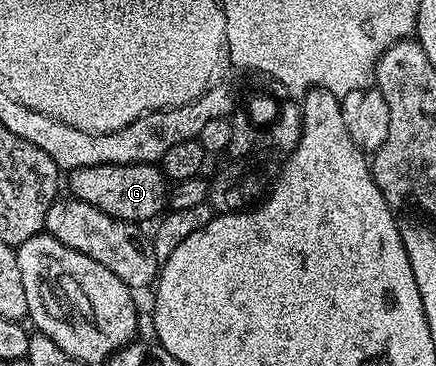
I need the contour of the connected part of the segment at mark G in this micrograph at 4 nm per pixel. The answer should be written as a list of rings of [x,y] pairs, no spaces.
[[[156,164],[96,165],[68,170],[68,192],[120,221],[152,222],[166,212],[170,186]]]

